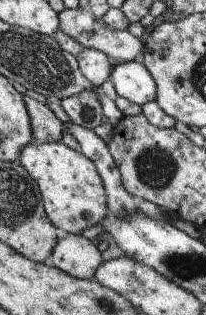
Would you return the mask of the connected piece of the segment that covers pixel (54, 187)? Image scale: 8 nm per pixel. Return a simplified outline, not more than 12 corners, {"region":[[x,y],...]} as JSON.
{"region":[[32,143],[21,165],[54,226],[80,235],[109,216],[95,164]]}

